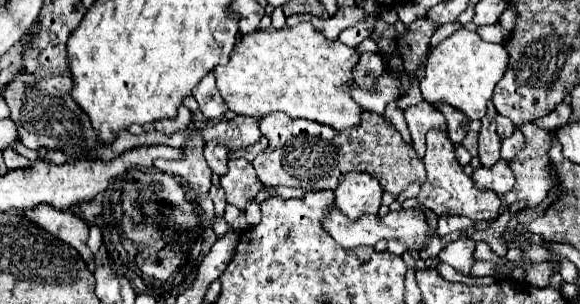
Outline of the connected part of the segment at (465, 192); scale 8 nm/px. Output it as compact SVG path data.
M431 130L427 134L427 154L423 158L427 180L421 186L421 192L417 200L425 204L429 210L433 210L437 216L467 216L473 222L483 220L495 220L499 216L499 196L493 192L479 192L473 186L473 180L463 172L455 158L455 148L447 134L441 134L439 130Z

